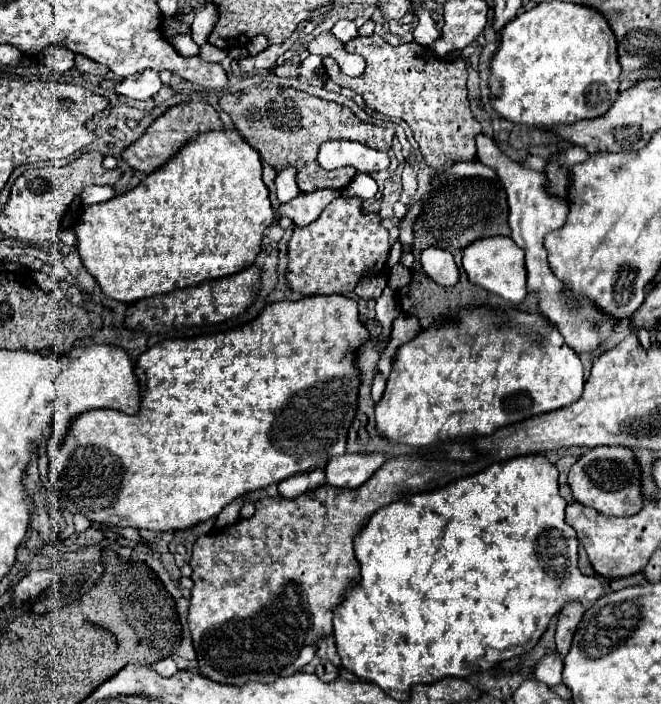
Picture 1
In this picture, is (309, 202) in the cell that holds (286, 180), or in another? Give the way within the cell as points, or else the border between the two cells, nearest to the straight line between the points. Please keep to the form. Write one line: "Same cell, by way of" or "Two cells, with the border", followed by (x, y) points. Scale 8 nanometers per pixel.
Two cells, with the border (281, 204), (290, 202), (298, 195), (300, 195), (301, 192)

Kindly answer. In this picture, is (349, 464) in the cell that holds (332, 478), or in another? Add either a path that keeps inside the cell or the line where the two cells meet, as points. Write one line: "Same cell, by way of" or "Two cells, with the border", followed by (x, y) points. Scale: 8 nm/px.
Same cell, by way of (331, 474)

